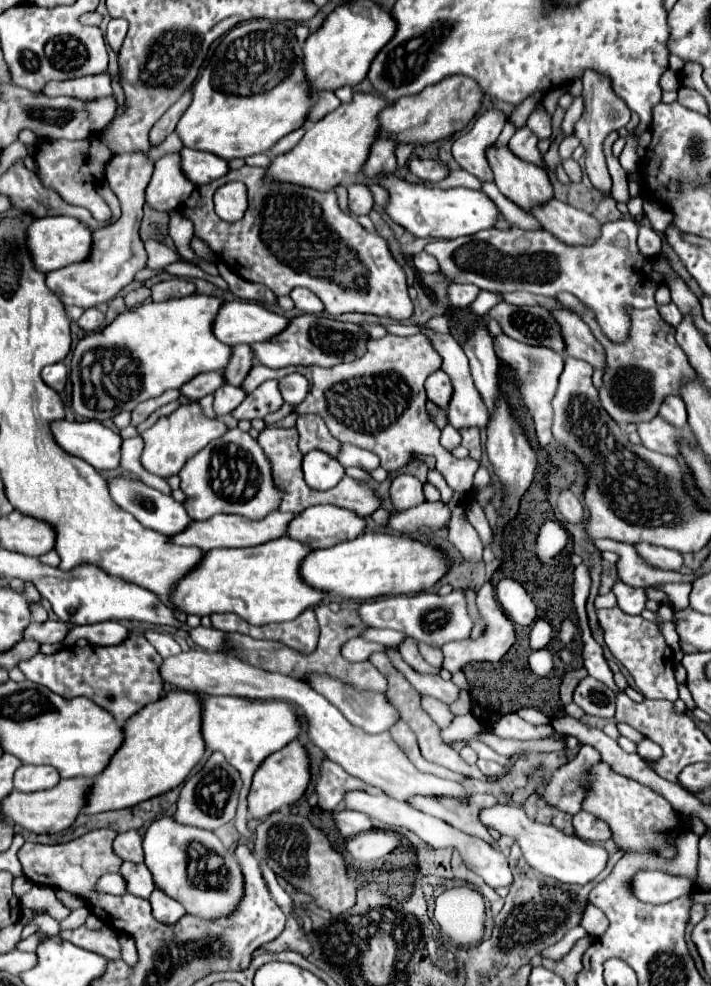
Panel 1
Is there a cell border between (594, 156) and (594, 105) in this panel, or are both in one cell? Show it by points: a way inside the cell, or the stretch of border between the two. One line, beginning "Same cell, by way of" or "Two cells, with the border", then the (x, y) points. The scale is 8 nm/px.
Same cell, by way of (593, 131)

